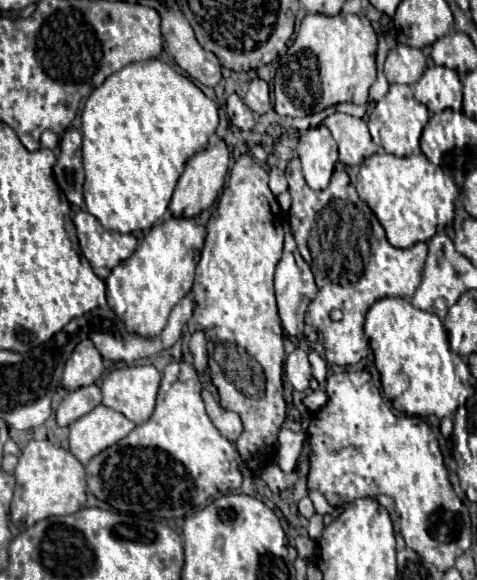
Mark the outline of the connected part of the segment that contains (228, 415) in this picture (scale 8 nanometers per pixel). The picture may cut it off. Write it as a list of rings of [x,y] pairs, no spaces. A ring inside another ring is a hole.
[[[204,390],[202,392],[202,398],[204,398],[204,404],[206,404],[206,412],[212,420],[212,424],[216,424],[216,430],[228,438],[230,442],[236,442],[238,436],[242,434],[242,422],[240,422],[240,416],[236,412],[226,412],[216,400],[214,396]]]

